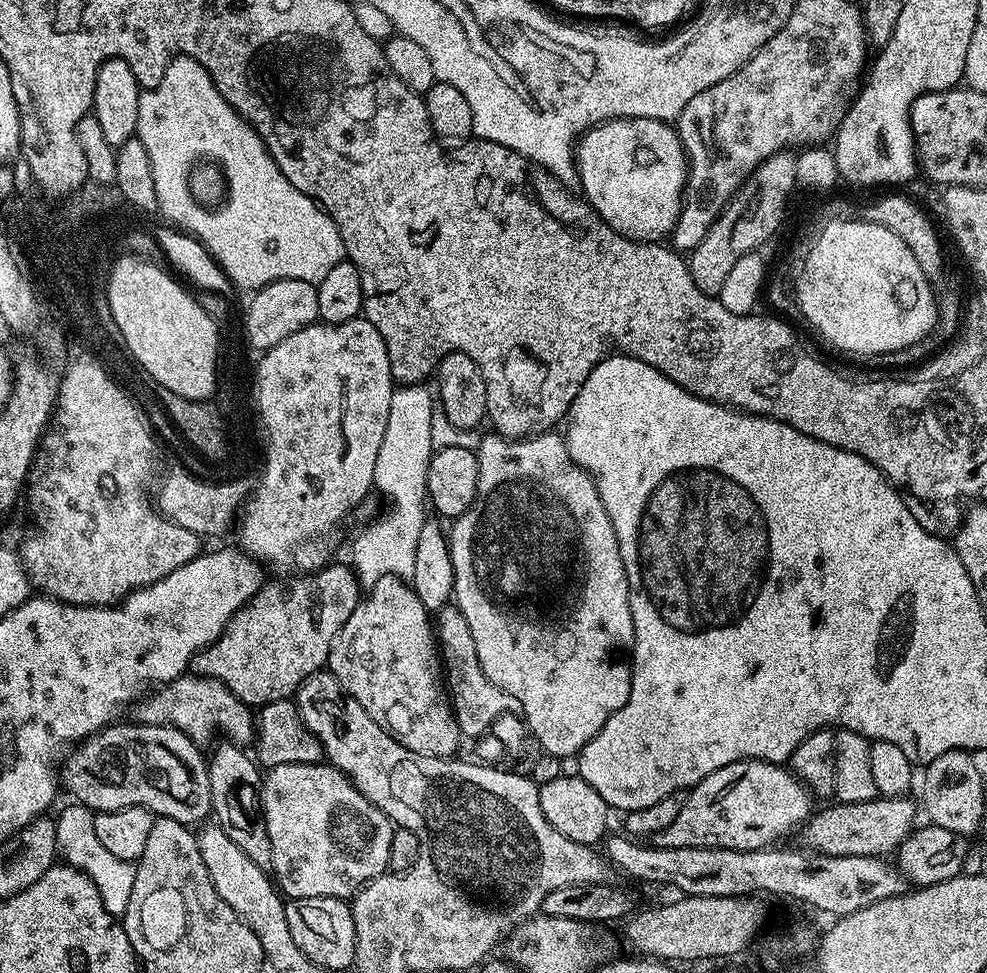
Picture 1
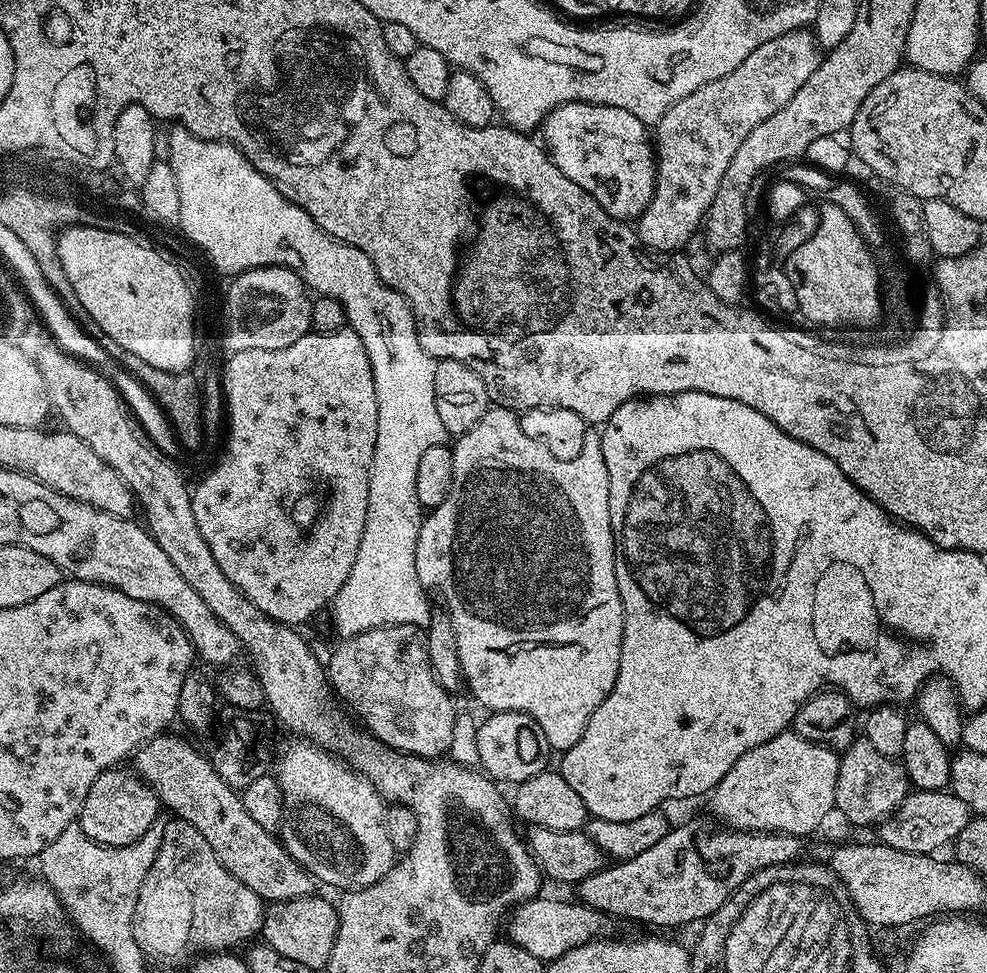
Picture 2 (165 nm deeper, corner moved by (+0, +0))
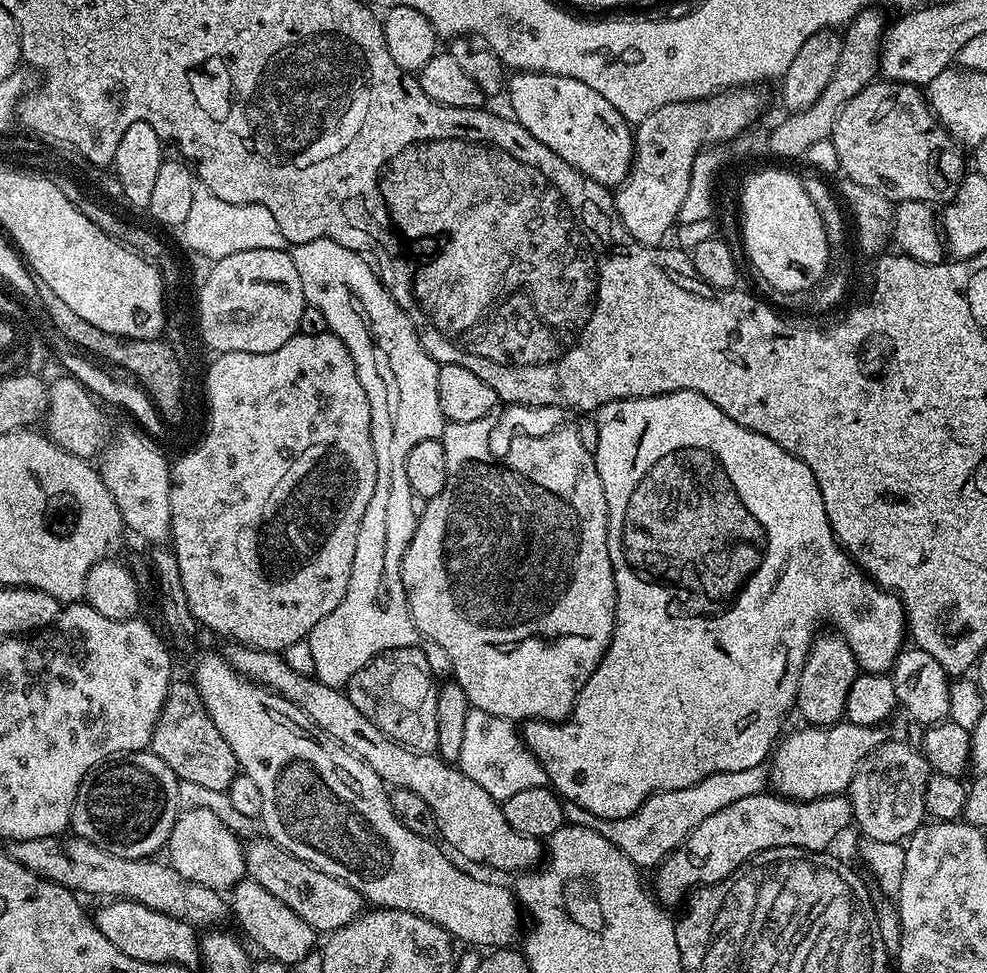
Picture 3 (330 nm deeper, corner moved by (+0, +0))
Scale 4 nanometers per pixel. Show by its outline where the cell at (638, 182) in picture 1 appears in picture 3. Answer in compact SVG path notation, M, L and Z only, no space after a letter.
M516 72L515 75L507 81L506 97L512 103L511 115L516 123L521 124L527 132L534 134L534 138L538 138L538 142L542 142L542 146L550 146L550 150L554 150L554 154L558 154L558 158L562 158L562 162L566 162L570 166L574 166L574 170L578 170L586 178L590 178L594 182L603 184L605 188L612 190L623 184L628 176L628 171L632 168L632 154L634 151L634 132L630 127L629 121L622 118L622 114L618 114L618 110L614 110L614 106L610 106L610 102L606 102L606 98L602 98L602 94L598 94L598 90L590 90L590 86L586 86L586 82L578 82L578 78L566 78L565 76L555 76L554 74L542 74L541 72Z

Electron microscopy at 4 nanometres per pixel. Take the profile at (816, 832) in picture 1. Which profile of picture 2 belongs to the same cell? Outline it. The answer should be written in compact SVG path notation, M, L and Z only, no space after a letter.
M912 790L888 817L880 821L878 840L879 843L894 850L936 854L943 844L951 845L955 841L962 826L966 826L969 819L970 813L966 802L962 802L962 798L955 796L951 790L938 792Z

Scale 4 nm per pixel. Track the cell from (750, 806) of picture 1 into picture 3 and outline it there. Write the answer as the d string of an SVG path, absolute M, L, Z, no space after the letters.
M841 722L830 724L827 728L800 727L804 728L789 736L787 733L775 745L774 759L771 761L771 787L789 800L816 800L847 793L854 774L858 774L858 766L886 739L886 733L883 732L885 729L880 726L871 728Z

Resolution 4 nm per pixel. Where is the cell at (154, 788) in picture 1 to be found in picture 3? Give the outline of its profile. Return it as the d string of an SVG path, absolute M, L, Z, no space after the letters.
M252 838L244 844L244 866L251 880L270 890L274 898L286 902L286 906L290 906L290 910L294 910L294 914L315 928L317 933L337 932L365 911L366 901L354 886L346 886L346 882L322 874L322 870L294 858L294 854L267 838Z

